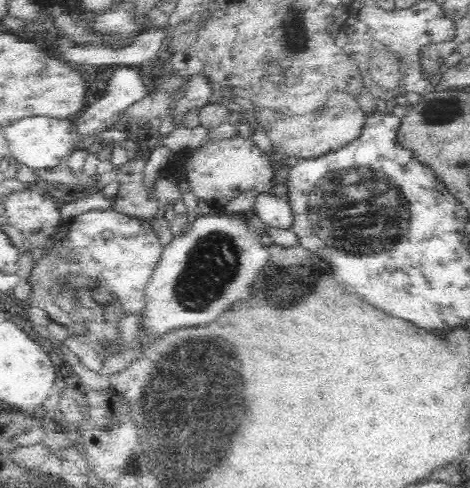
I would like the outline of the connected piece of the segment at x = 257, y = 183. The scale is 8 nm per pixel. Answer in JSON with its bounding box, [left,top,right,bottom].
[165,136,275,209]

